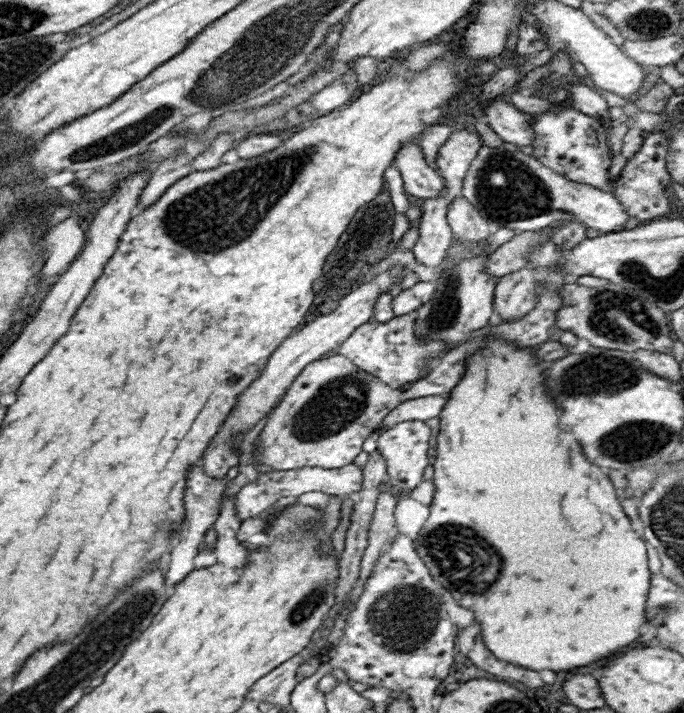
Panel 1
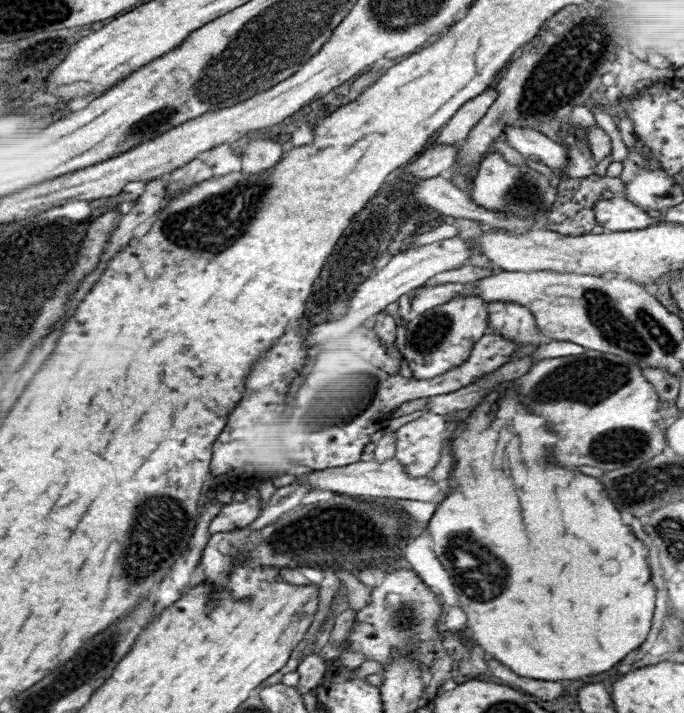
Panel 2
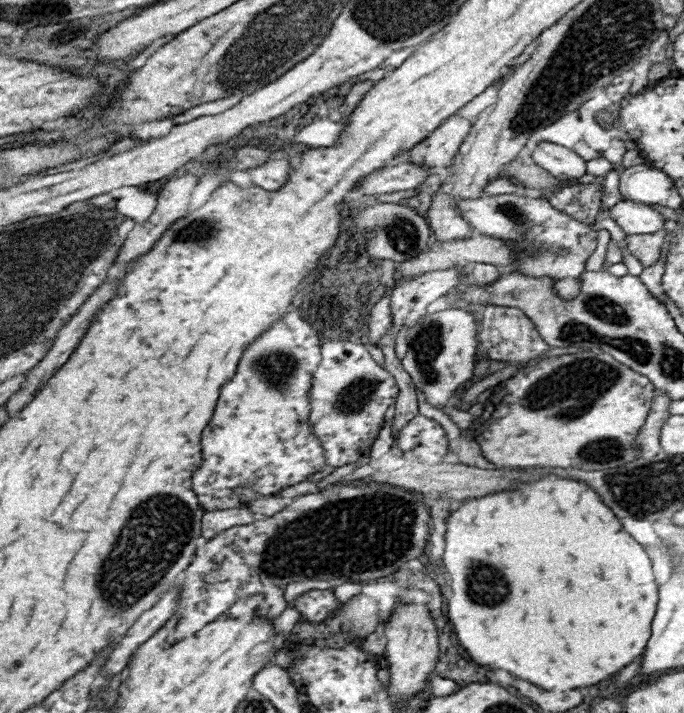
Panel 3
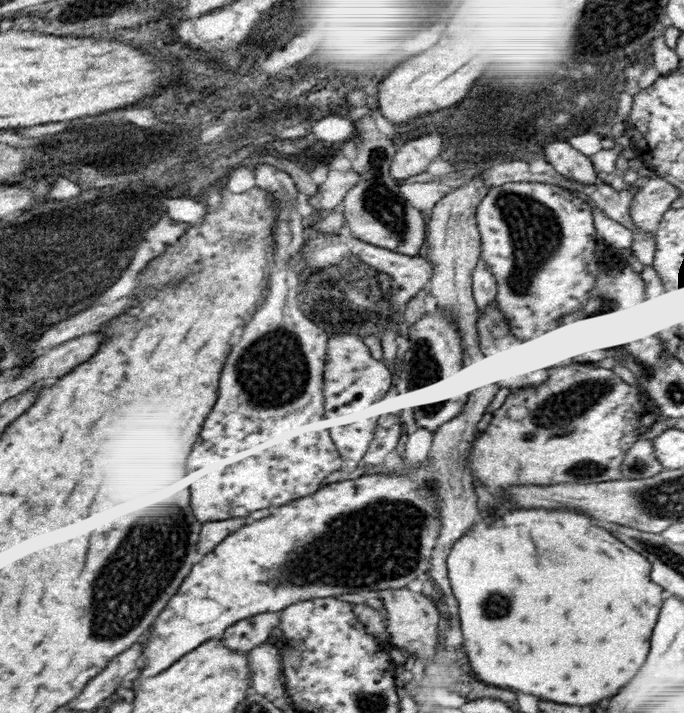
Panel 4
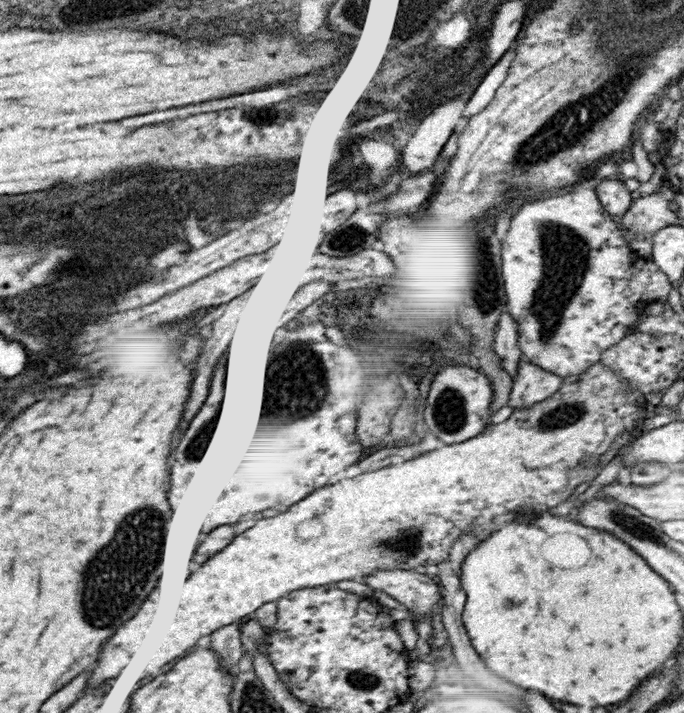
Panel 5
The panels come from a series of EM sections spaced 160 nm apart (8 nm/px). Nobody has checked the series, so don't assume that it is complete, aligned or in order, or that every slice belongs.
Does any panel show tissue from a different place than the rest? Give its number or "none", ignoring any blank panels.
none

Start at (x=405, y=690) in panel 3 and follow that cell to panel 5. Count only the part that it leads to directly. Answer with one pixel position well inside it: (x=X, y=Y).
(x=417, y=593)

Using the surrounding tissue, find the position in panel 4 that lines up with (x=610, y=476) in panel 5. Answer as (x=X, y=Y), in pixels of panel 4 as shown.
(x=600, y=484)

